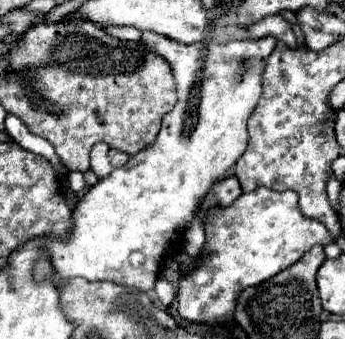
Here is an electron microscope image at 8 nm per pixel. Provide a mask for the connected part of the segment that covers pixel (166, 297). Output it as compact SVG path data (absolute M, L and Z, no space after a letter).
M168 280L156 282L156 294L158 294L158 300L166 306L170 306L170 302L174 300L174 289L172 289L172 284Z

